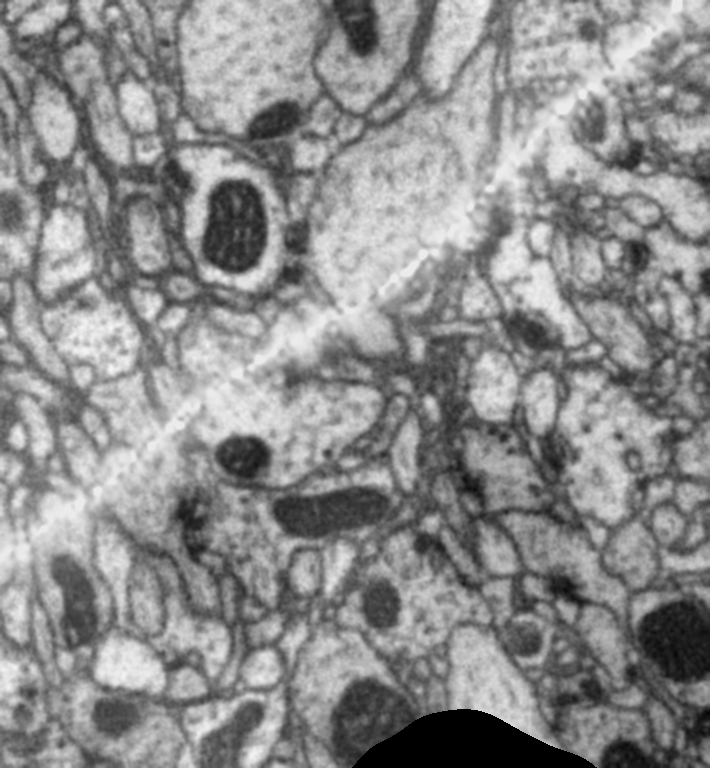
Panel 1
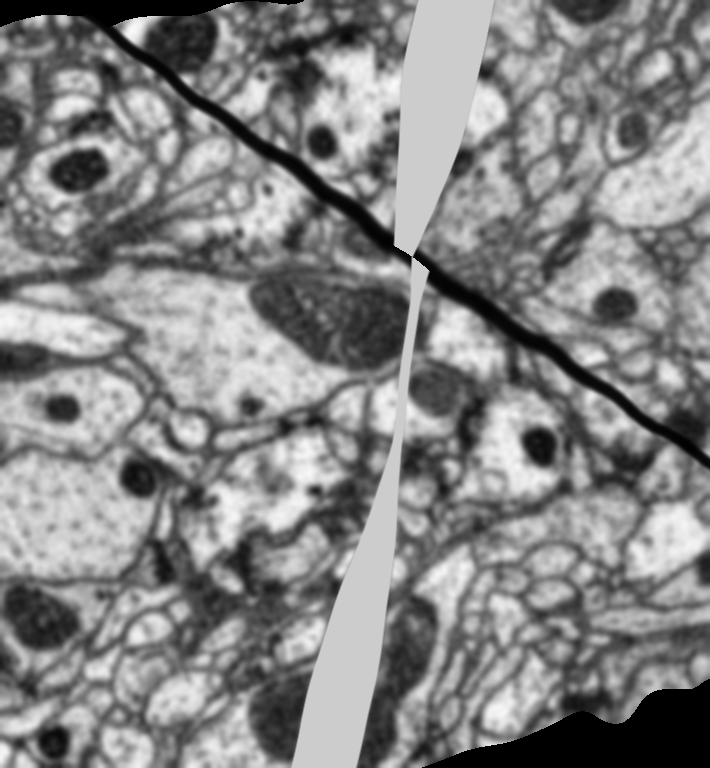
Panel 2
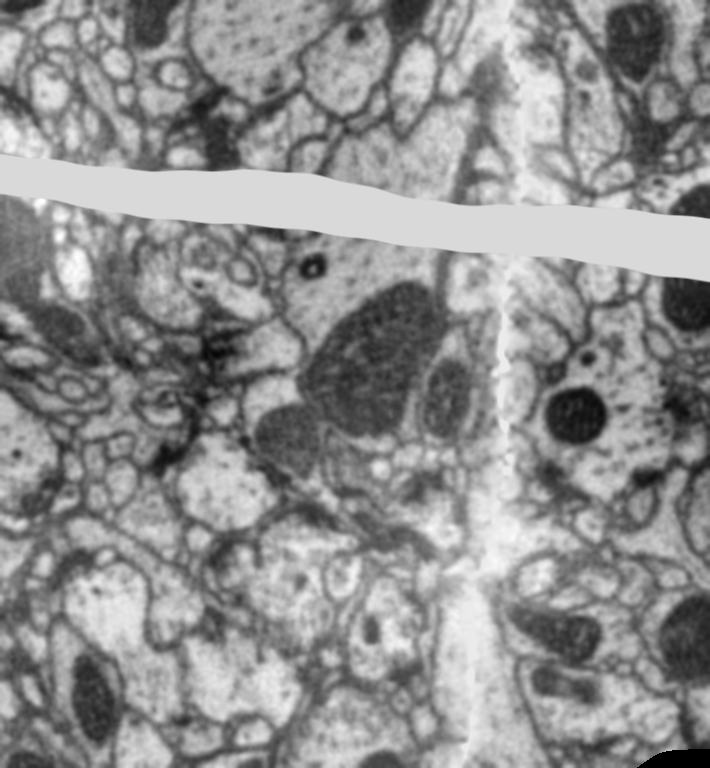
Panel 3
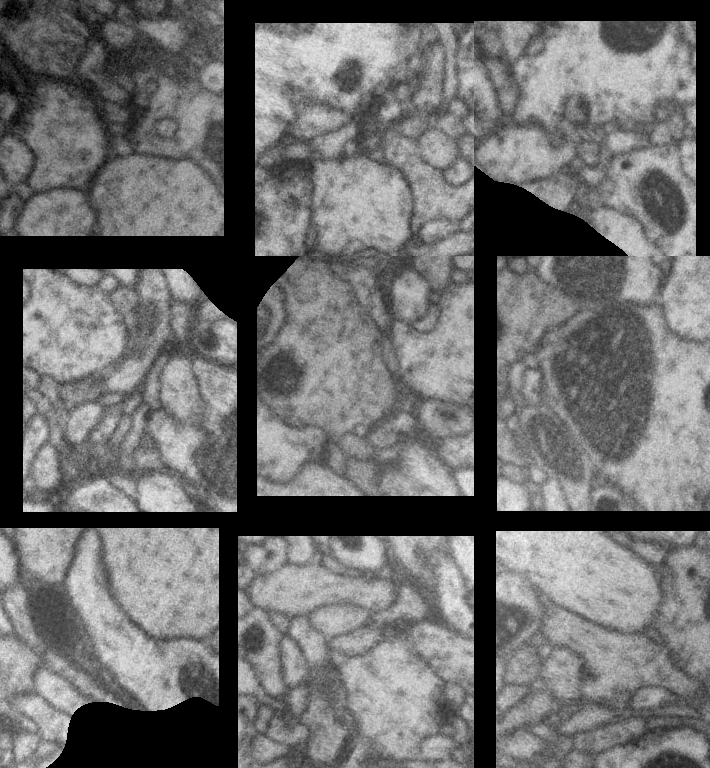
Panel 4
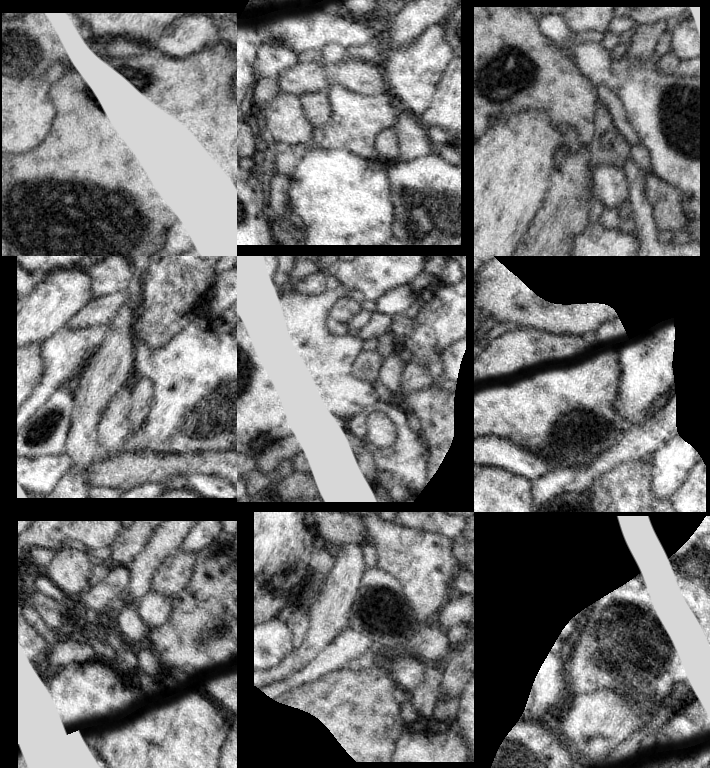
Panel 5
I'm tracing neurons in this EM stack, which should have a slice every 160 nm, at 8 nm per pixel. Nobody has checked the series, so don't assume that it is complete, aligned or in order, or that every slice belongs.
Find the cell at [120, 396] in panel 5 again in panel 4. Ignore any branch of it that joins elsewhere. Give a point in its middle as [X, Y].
[335, 620]

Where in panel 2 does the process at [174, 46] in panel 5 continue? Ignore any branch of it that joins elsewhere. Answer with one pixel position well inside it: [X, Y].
[193, 431]

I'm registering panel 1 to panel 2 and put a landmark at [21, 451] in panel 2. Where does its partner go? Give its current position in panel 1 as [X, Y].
[336, 1]

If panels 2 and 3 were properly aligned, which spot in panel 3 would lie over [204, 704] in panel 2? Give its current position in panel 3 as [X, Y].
[35, 133]

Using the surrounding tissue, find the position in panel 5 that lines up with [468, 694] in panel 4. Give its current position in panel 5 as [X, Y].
[200, 309]

